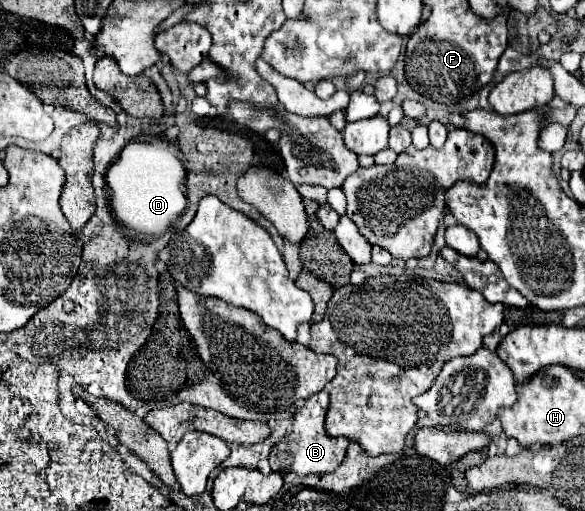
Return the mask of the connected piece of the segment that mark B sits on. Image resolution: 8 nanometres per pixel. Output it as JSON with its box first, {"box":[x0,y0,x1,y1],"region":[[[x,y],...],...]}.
{"box":[268,389,348,475],"region":[[[322,389],[320,393],[316,393],[310,399],[306,399],[304,407],[300,407],[296,411],[296,415],[294,415],[294,425],[292,425],[294,429],[292,429],[292,433],[288,433],[284,437],[284,441],[280,441],[272,449],[272,453],[268,457],[272,471],[282,471],[282,473],[294,471],[298,475],[330,473],[330,471],[334,471],[344,461],[348,439],[346,437],[332,439],[326,433],[326,427],[324,427],[326,411],[328,411],[328,391],[326,389]]]}

